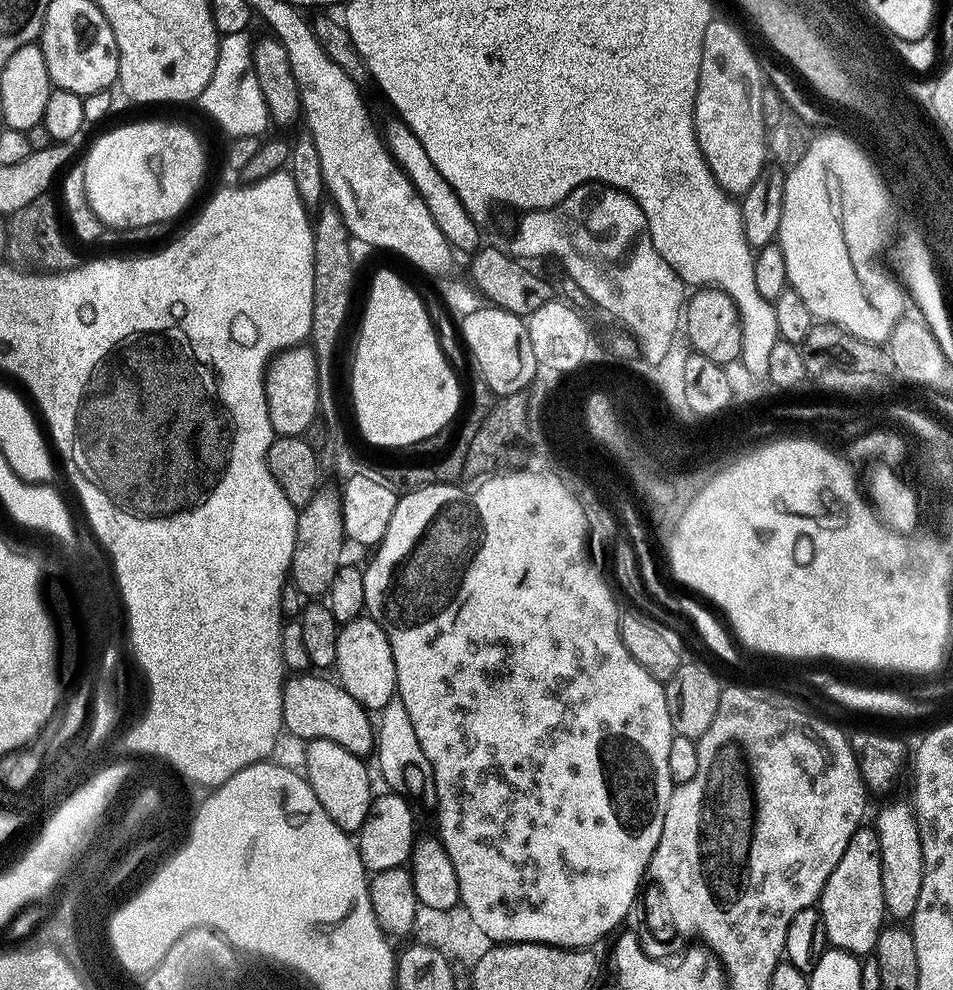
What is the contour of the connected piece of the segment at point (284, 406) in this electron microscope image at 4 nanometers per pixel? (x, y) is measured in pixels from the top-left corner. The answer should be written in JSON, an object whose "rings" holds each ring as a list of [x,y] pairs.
{"rings":[[[308,346],[290,348],[281,351],[276,359],[268,365],[268,378],[264,381],[268,405],[270,406],[270,422],[274,426],[277,437],[303,437],[304,432],[312,428],[321,415],[319,396],[319,363],[313,349]]]}

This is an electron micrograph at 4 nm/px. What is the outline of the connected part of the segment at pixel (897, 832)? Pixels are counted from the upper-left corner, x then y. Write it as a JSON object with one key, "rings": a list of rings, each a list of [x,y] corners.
{"rings":[[[894,802],[878,816],[875,831],[882,846],[882,892],[885,911],[898,922],[911,921],[917,912],[925,878],[925,856],[922,854],[920,823],[911,803]]]}

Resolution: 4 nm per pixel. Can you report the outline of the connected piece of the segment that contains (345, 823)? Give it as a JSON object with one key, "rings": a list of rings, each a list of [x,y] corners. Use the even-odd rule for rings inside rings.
{"rings":[[[313,740],[308,748],[308,785],[318,794],[318,801],[325,808],[329,820],[335,822],[337,829],[349,834],[358,834],[366,826],[368,815],[372,813],[374,795],[372,796],[372,776],[363,759],[350,750],[342,750],[334,742]]]}

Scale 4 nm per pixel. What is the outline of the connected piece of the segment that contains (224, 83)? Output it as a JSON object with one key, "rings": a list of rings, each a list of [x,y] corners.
{"rings":[[[248,32],[230,34],[220,41],[218,66],[214,70],[214,78],[210,78],[210,86],[200,95],[198,104],[216,119],[216,124],[229,138],[242,139],[251,136],[263,137],[264,131],[270,128],[270,119],[266,98],[262,87],[255,76],[252,51],[254,40]]]}

